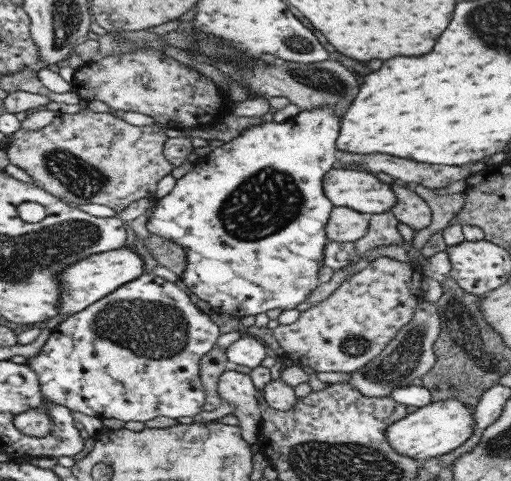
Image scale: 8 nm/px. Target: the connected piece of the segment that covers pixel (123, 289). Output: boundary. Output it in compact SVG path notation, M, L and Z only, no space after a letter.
M140 274L132 281L127 281L113 289L108 295L101 297L98 301L87 305L84 309L70 314L66 319L57 324L48 336L45 344L40 352L34 358L25 359L24 364L31 366L37 375L39 388L43 398L49 404L67 407L70 411L79 411L90 417L98 419L118 419L118 421L148 421L154 417L170 417L170 419L178 419L178 417L192 417L196 413L202 411L204 405L204 396L206 394L202 382L199 378L199 361L202 356L214 346L216 337L220 333L218 327L208 318L206 314L198 310L190 301L188 295L179 289L174 282L166 281L157 277L155 274Z

